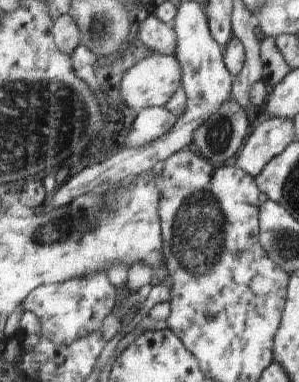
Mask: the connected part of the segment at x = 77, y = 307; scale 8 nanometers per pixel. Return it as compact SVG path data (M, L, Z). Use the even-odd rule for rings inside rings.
M95 274L91 278L77 278L60 284L45 284L38 287L24 301L24 310L32 311L38 316L42 332L53 343L71 345L91 335L104 326L105 318L113 313L117 303L117 287L103 274Z

